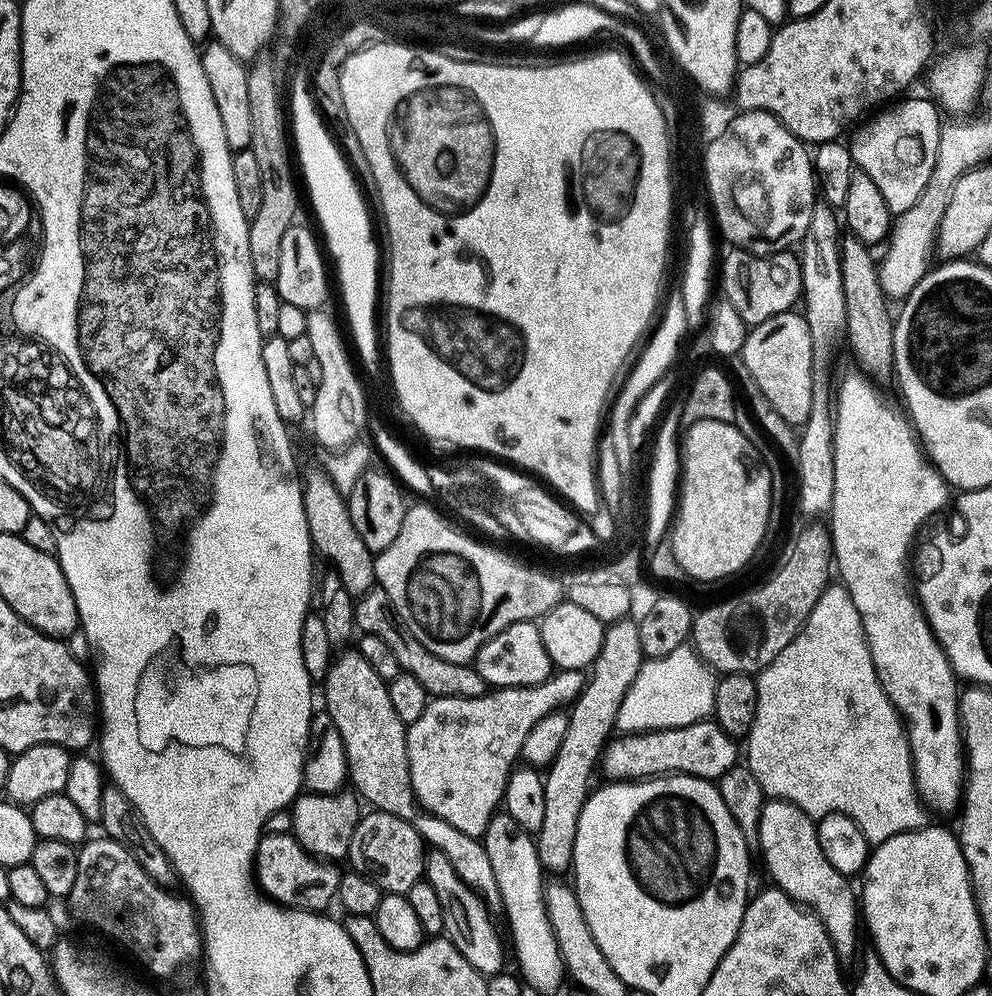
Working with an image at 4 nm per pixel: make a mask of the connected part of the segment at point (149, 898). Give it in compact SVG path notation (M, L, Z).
M107 838L89 839L79 849L78 879L74 890L66 897L66 904L72 916L84 928L121 944L146 971L160 980L172 980L179 972L187 970L191 964L201 963L204 954L204 938L200 930L200 918L196 905L187 895L175 896L175 891L164 888L118 842Z

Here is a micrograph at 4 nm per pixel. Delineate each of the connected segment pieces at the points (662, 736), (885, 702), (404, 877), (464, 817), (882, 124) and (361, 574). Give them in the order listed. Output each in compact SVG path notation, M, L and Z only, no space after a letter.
M711 719L694 726L661 732L624 734L619 738L609 743L602 757L602 772L612 782L643 782L677 774L719 782L723 776L730 774L730 770L738 767L742 760L741 745Z
M830 586L825 590L818 606L814 606L814 614L809 618L808 625L800 631L800 635L794 642L790 642L790 646L786 646L786 650L782 650L779 658L765 672L759 673L756 686L757 718L752 732L746 739L746 766L754 774L754 778L758 778L758 782L762 782L765 797L792 803L816 822L834 814L849 816L851 820L858 822L862 834L866 834L868 843L873 846L890 842L890 838L903 832L919 832L929 823L929 813L916 788L916 764L912 760L912 747L908 741L907 727L900 719L899 712L890 702L886 690L882 690L882 682L878 678L874 658L870 654L868 638L864 634L864 623L847 588Z
M375 810L361 815L358 830L354 830L354 842L350 842L351 871L377 885L382 893L390 896L407 896L410 890L414 890L416 884L425 879L425 862L427 860L428 847L418 830L410 822L398 818L394 814L386 814Z
M557 671L545 684L533 688L502 688L489 691L482 698L442 698L429 703L426 714L408 729L408 753L414 794L423 811L445 820L454 830L470 834L483 841L487 828L504 803L508 777L524 755L530 730L547 716L553 716L565 706L575 705L584 693L589 677L583 671Z
M931 99L907 100L893 103L884 110L889 112L876 114L881 116L873 115L860 126L865 128L855 129L856 137L850 141L855 167L870 174L874 182L878 182L882 198L888 200L893 217L896 218L906 214L906 210L910 210L910 206L922 198L926 186L930 186L930 174L934 174L934 162L938 162L938 142L942 131L941 109Z
M323 467L304 468L302 472L304 485L304 505L312 547L320 552L334 566L334 571L341 576L344 591L352 598L370 594L376 583L376 556L362 542L362 534L354 530L354 518L350 518L346 496L336 488L335 482Z

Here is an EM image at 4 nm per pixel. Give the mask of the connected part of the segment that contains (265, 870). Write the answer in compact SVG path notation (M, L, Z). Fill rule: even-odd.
M287 831L265 834L260 838L260 845L256 851L256 862L254 865L254 879L261 892L272 901L273 904L279 904L281 908L295 908L297 912L314 912L317 914L327 913L328 907L337 903L341 870L336 868L335 863L319 860L317 856L312 856L297 842L295 836Z

